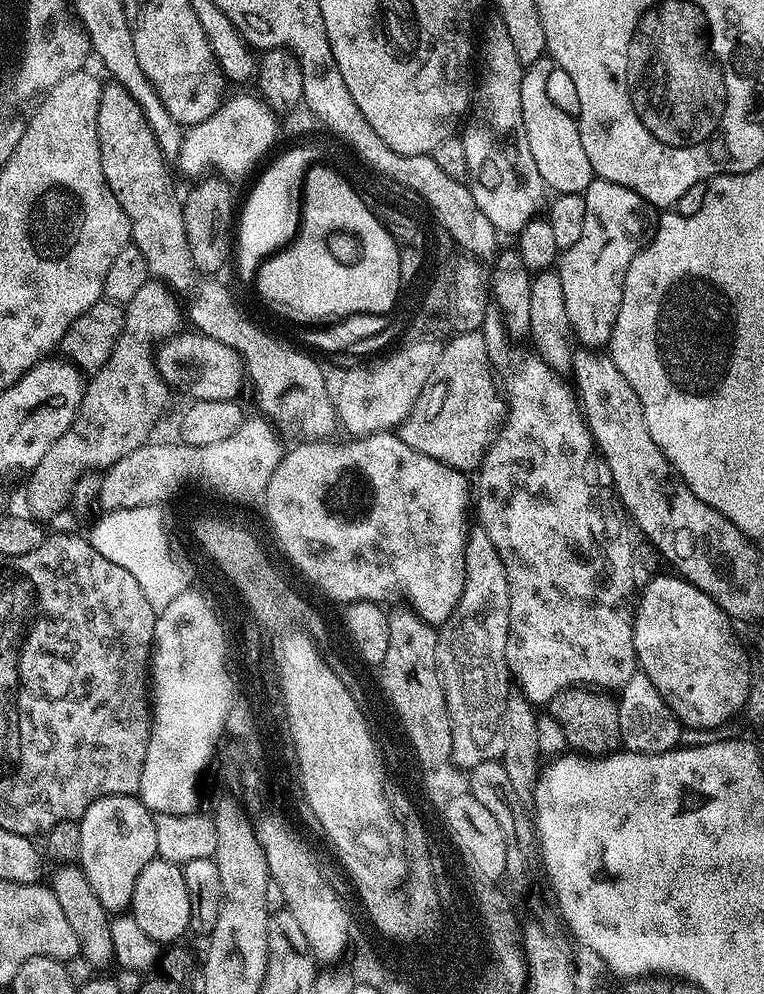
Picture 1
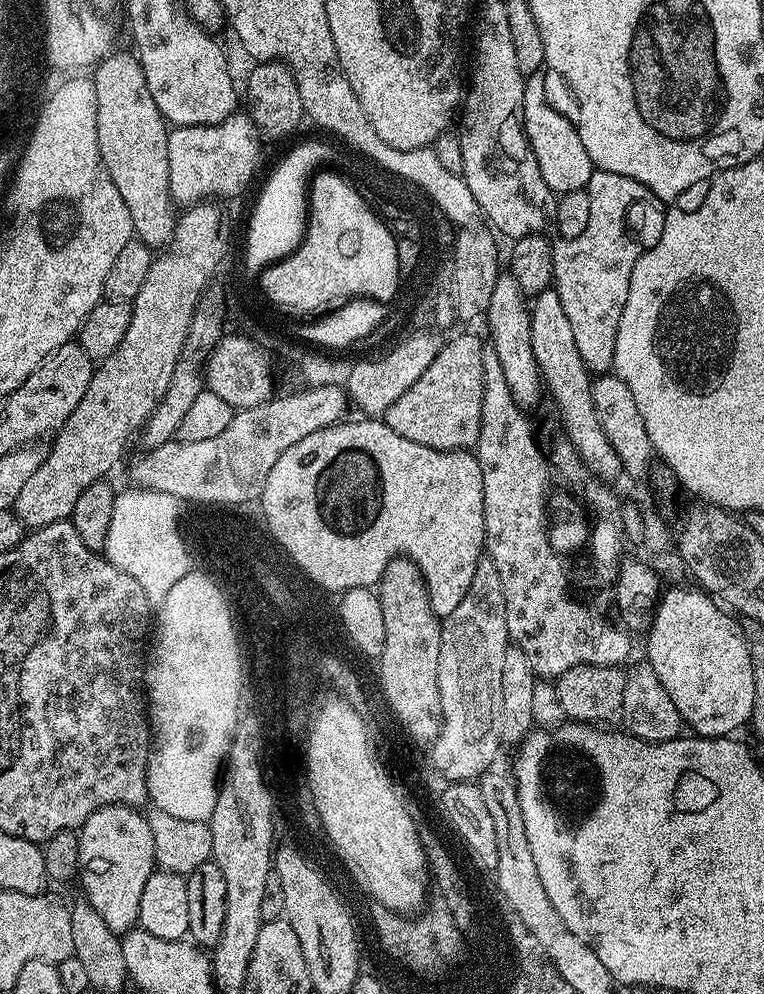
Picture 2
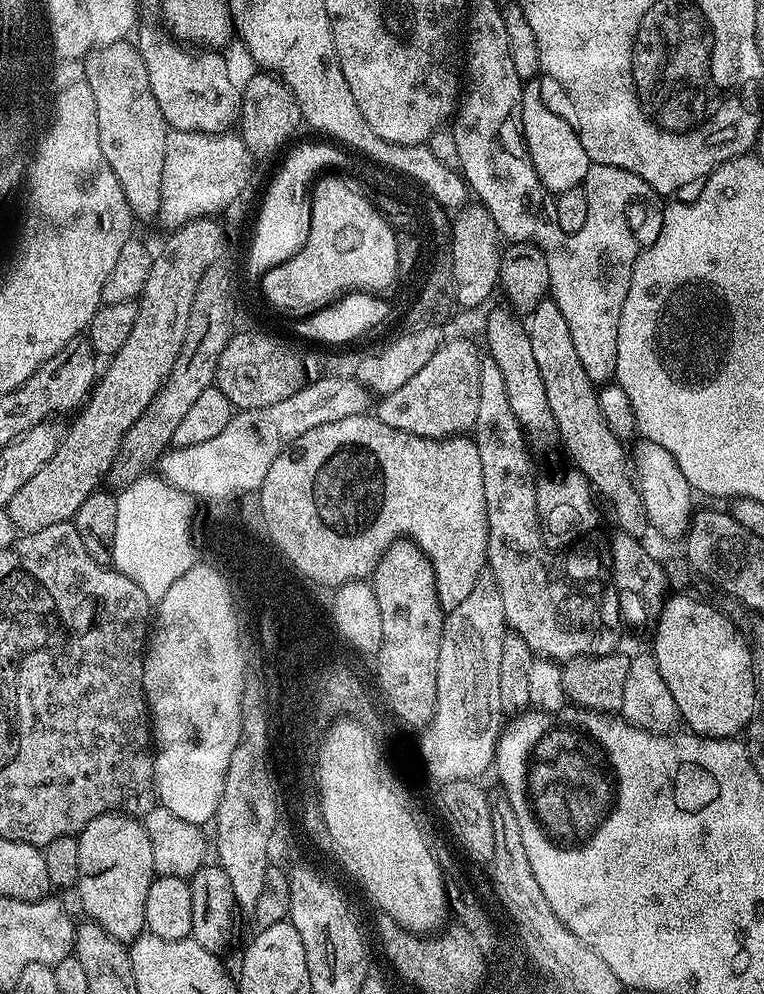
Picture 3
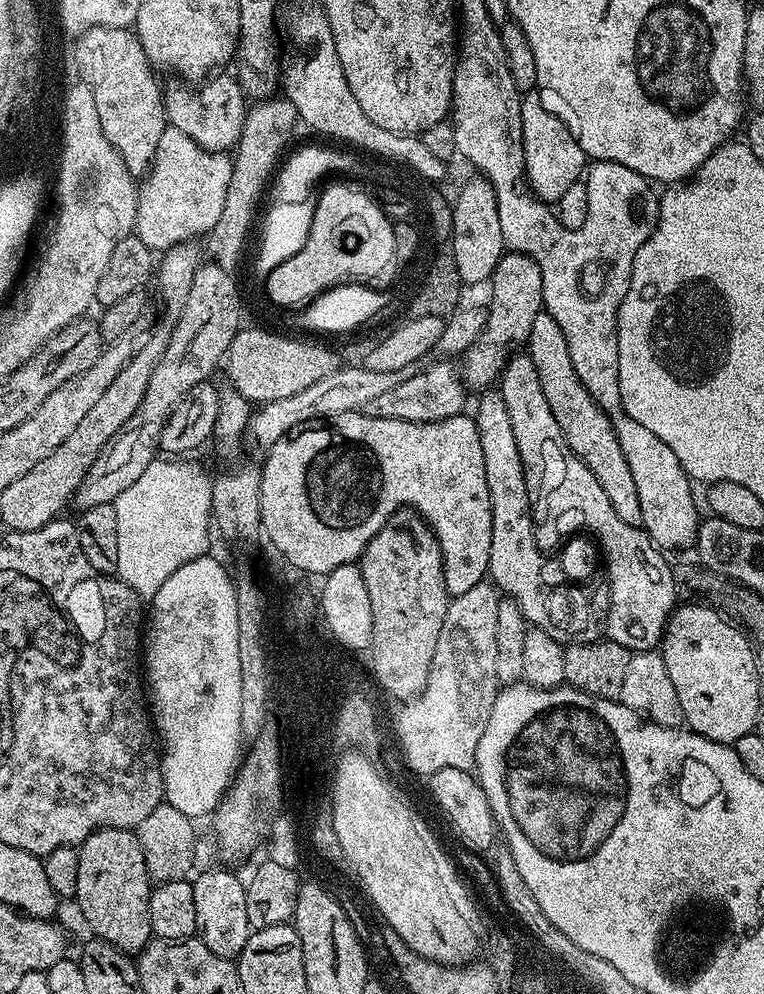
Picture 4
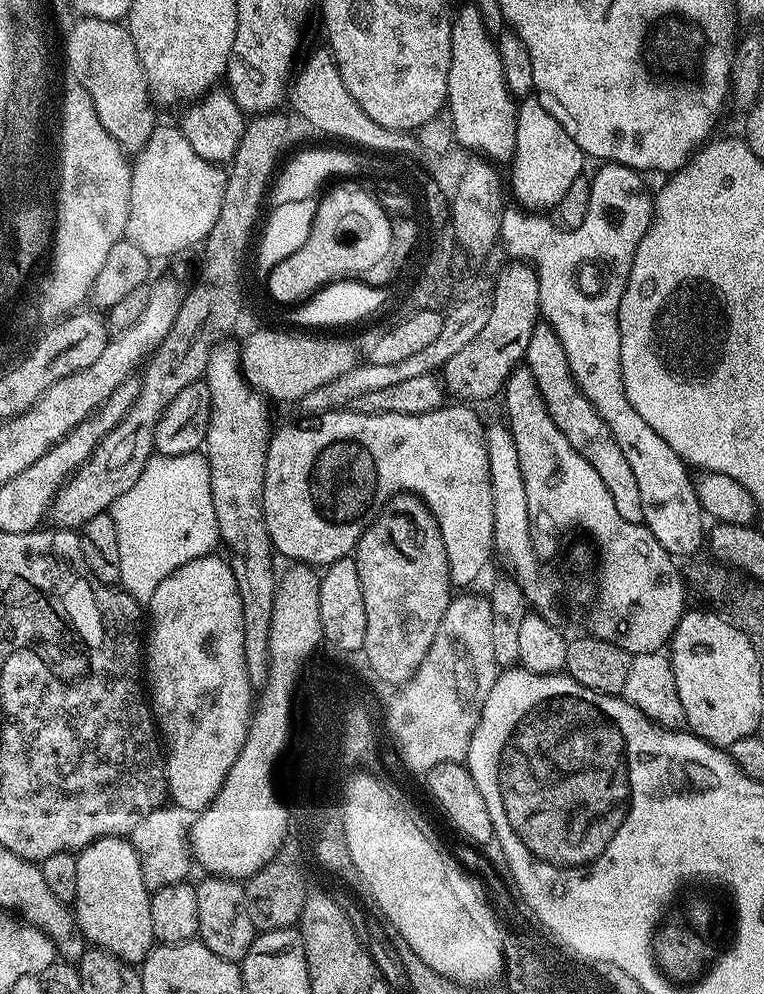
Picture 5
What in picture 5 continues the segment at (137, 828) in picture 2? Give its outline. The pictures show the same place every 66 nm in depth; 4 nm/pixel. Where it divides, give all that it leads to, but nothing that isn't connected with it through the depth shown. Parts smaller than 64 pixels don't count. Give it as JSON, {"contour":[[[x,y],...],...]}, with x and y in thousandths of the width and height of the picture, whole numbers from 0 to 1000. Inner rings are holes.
{"contour":[[[160,841],[128,843],[106,853],[102,867],[102,899],[97,921],[106,940],[116,951],[182,972],[196,961],[204,941],[196,928],[196,894],[188,890],[186,871],[171,844]]]}

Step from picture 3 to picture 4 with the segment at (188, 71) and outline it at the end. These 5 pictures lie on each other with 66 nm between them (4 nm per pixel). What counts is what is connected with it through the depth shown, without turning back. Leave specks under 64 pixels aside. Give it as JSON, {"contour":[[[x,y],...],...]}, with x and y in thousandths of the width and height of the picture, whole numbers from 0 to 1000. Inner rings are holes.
{"contour":[[[277,74],[266,82],[255,86],[257,93],[251,93],[246,97],[247,86],[241,82],[230,82],[225,90],[213,94],[215,115],[219,124],[226,129],[238,131],[238,135],[243,135],[243,139],[254,139],[254,143],[259,143],[259,147],[264,147],[276,153],[297,154],[300,151],[308,150],[309,145],[314,142],[317,135],[317,127],[322,123],[322,115],[326,106],[322,104],[319,93],[314,90],[314,81],[308,75],[288,76],[293,74]]]}

